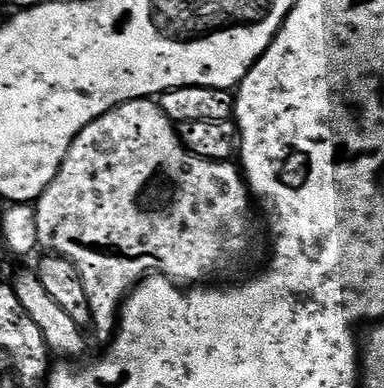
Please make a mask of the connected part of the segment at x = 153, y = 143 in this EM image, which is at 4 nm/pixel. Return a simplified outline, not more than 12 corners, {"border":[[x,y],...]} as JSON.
{"border":[[155,99],[93,119],[34,202],[114,334],[145,278],[233,272],[240,166]]}

